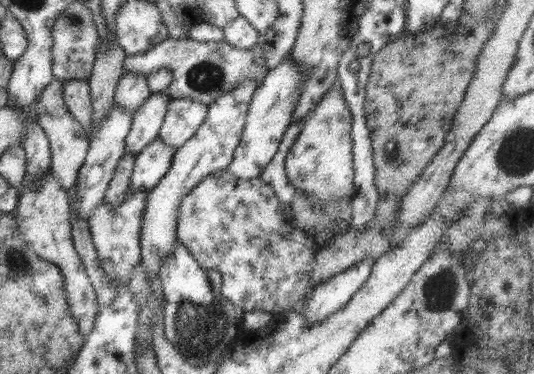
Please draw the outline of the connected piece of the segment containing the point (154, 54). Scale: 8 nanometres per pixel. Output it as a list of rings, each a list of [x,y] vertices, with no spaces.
[[[168,37],[147,52],[128,55],[123,60],[123,71],[148,75],[150,72],[166,68],[171,71],[173,81],[167,89],[172,99],[188,99],[207,106],[217,97],[235,89],[243,78],[267,74],[262,45],[250,49],[233,48],[224,40],[221,42],[199,42],[191,38]]]

